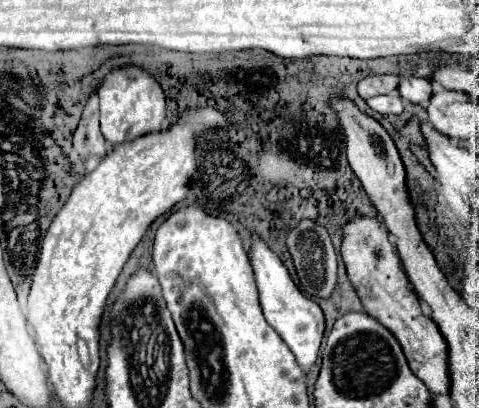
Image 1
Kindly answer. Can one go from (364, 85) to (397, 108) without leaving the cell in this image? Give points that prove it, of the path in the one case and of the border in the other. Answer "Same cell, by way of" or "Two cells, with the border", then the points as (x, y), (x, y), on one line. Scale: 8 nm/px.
Two cells, with the border (366, 101), (369, 98), (372, 98), (373, 96), (385, 95), (390, 94), (394, 91), (398, 91)

